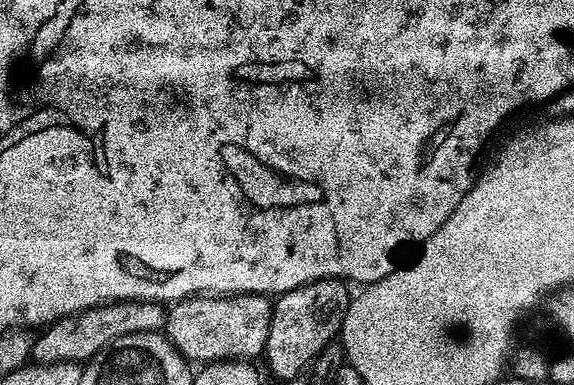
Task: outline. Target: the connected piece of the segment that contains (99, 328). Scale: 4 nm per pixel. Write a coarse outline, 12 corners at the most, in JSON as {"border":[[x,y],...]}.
{"border":[[119,300],[57,320],[33,341],[38,364],[88,362],[111,342],[160,332],[152,300]]}

